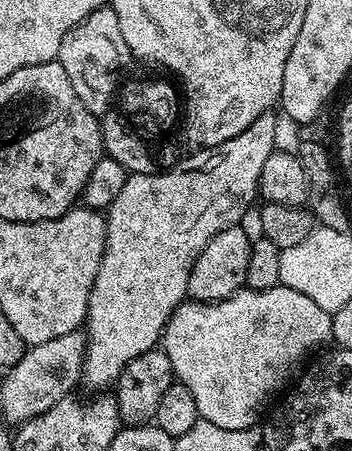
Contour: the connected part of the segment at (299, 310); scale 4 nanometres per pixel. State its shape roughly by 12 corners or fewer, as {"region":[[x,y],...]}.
{"region":[[246,286],[186,299],[163,350],[223,430],[254,427],[331,313]]}

